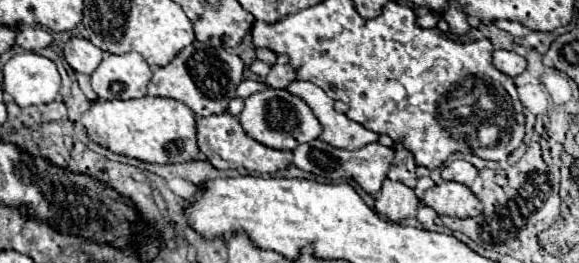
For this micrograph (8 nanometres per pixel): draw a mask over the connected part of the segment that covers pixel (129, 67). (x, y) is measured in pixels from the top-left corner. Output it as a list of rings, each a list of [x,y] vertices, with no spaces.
[[[134,51],[124,55],[106,53],[90,75],[90,83],[102,99],[140,99],[146,95],[150,77],[150,67],[142,55]]]

